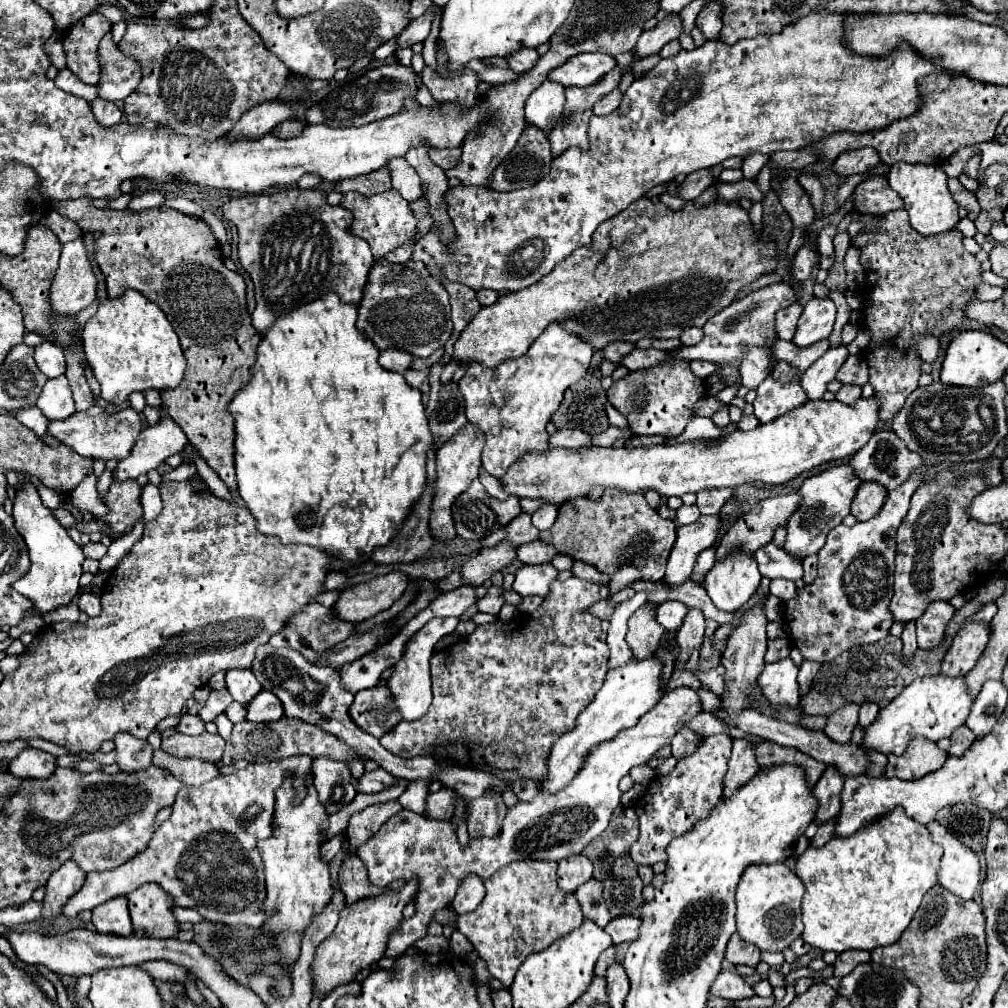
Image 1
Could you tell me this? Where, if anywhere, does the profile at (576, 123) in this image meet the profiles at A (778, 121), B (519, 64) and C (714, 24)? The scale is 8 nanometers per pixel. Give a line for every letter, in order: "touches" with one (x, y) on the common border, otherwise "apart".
A: touches (580, 147)
B: apart
C: apart

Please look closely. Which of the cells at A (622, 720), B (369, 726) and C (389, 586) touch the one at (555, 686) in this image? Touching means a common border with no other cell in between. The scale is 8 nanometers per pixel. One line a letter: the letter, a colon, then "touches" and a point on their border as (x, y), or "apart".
A: touches (575, 723)
B: touches (391, 730)
C: apart

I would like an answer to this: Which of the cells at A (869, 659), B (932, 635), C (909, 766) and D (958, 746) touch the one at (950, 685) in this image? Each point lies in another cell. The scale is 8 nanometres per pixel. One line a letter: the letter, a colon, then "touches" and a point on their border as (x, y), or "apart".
A: touches (906, 686)
B: apart
C: touches (910, 742)
D: touches (956, 728)

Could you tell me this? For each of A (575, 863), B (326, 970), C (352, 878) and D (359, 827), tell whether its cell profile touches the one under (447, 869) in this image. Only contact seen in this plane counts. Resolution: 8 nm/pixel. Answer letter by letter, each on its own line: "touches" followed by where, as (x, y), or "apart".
A: touches (569, 856)
B: touches (418, 886)
C: touches (367, 873)
D: touches (378, 830)

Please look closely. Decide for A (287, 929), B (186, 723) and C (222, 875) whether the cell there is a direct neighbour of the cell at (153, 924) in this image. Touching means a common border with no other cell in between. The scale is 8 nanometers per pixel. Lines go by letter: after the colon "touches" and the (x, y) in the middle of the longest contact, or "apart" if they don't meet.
A: apart
B: apart
C: touches (157, 885)

